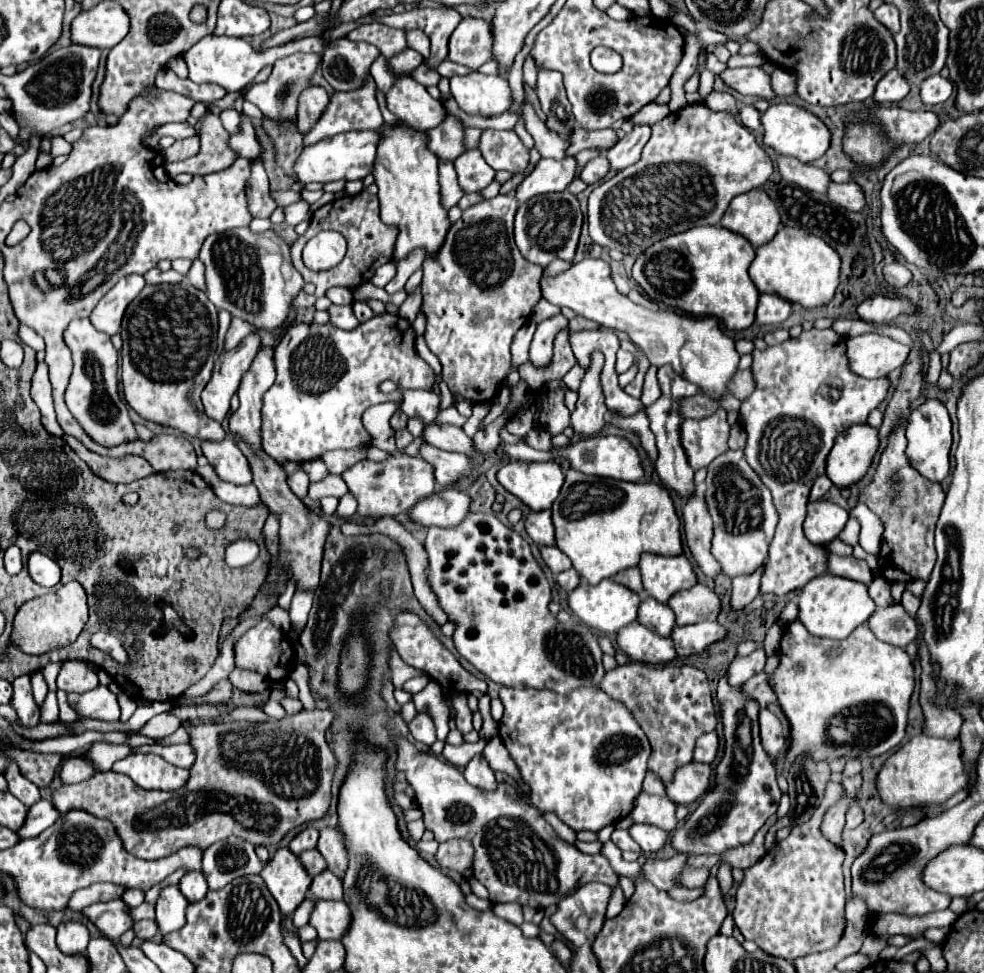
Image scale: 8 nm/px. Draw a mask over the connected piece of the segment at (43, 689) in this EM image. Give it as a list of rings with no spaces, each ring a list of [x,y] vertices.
[[[41,672],[31,674],[31,684],[33,684],[33,696],[35,696],[35,702],[41,704],[41,702],[45,700],[45,696],[47,696],[47,682],[45,682],[43,674],[41,674]]]

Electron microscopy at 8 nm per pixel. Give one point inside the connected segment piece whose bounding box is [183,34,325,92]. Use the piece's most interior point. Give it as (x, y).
(230, 62)

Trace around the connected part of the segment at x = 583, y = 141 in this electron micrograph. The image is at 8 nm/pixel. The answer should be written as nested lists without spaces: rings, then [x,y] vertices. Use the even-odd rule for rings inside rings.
[[[575,128],[569,142],[571,146],[567,148],[567,154],[577,156],[581,150],[597,150],[597,152],[607,152],[611,146],[615,146],[617,142],[617,134],[615,130],[607,128],[607,130],[583,130],[583,128]]]

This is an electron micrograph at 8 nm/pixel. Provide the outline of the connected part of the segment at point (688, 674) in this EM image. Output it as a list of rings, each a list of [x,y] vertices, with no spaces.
[[[629,662],[607,672],[601,682],[601,690],[617,702],[623,702],[623,706],[631,710],[635,722],[639,722],[647,734],[653,748],[647,772],[655,774],[663,784],[671,782],[671,774],[675,774],[679,766],[691,762],[697,738],[717,728],[719,718],[713,706],[709,680],[693,666],[651,666]]]

